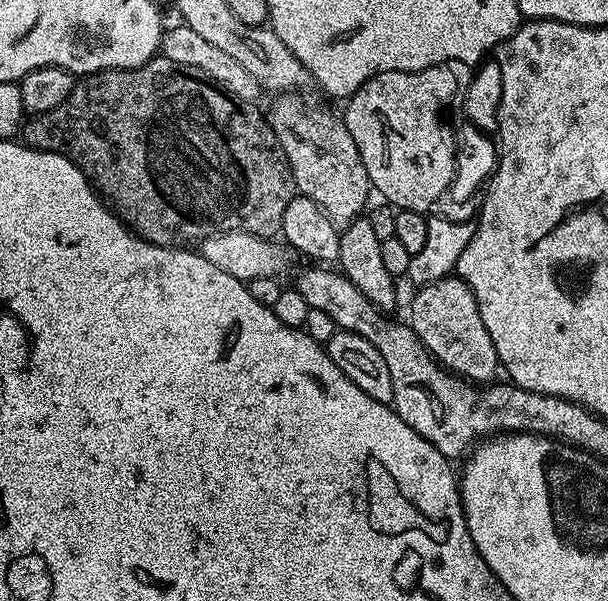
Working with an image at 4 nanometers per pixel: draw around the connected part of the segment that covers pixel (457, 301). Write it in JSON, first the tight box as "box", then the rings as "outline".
{"box":[406,277,500,385],"outline":[[[449,277],[421,287],[415,293],[412,312],[406,319],[424,348],[445,371],[477,385],[491,384],[497,378],[500,358],[496,356],[490,333],[486,333],[486,325],[482,325],[476,298],[467,283],[459,277]]]}

